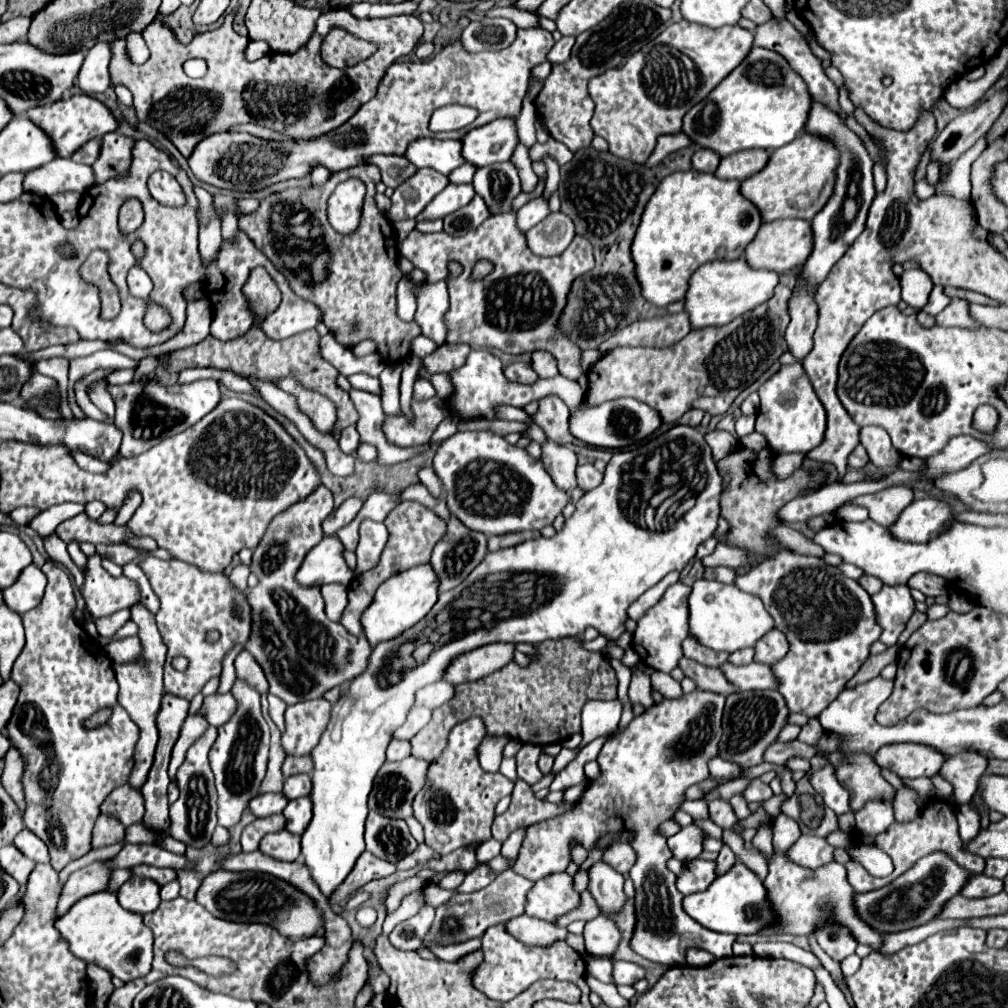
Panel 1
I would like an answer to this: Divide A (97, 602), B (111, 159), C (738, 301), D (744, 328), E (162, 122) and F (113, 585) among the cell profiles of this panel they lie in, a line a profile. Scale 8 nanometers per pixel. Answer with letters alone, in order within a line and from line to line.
A F
B
C
D
E

